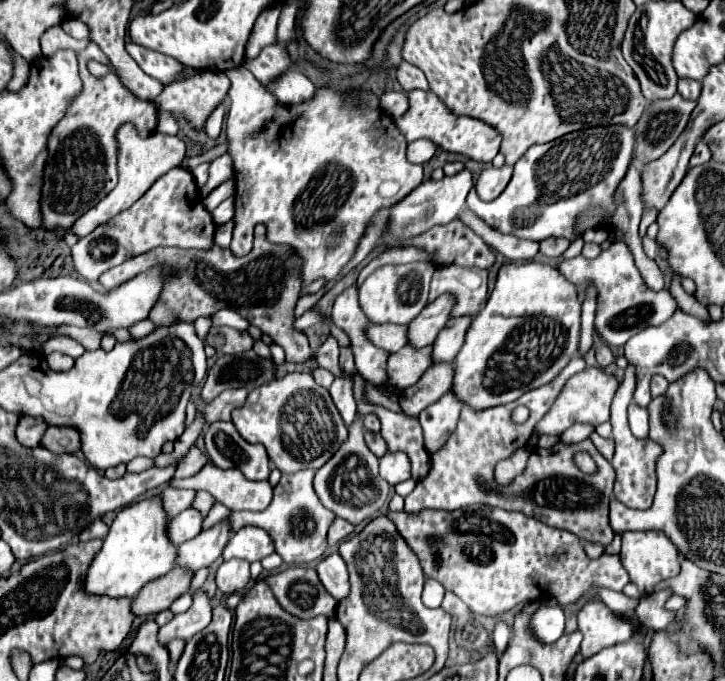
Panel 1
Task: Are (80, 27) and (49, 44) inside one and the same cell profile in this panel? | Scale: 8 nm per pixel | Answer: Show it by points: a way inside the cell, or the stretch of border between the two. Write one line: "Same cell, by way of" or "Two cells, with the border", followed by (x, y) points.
Two cells, with the border (61, 25), (61, 28), (69, 36), (72, 36), (73, 38), (76, 38), (80, 41), (88, 40)

